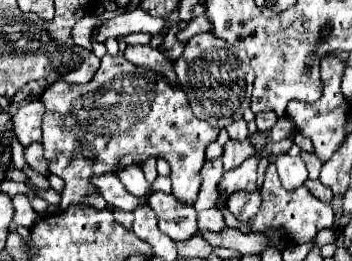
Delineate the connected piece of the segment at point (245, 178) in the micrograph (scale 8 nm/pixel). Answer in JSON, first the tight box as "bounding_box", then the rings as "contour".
{"bounding_box":[216,156,258,208],"contour":[[[258,156],[248,158],[246,162],[242,162],[238,168],[226,172],[222,176],[222,180],[218,182],[218,200],[216,200],[216,208],[226,206],[230,194],[234,192],[252,192],[256,190],[256,168],[258,168]]]}

